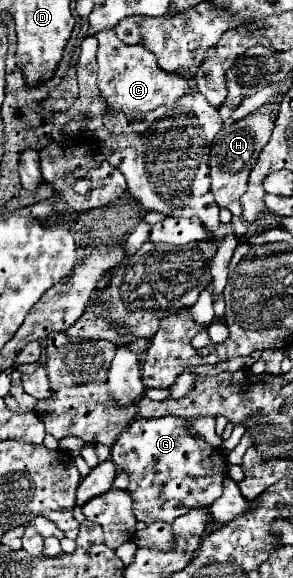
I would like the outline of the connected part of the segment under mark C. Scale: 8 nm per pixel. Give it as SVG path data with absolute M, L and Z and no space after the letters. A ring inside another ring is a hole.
M121 40L99 42L99 46L103 46L103 50L97 50L97 80L101 98L107 102L107 110L101 114L103 120L111 120L117 114L125 114L129 120L141 120L147 112L159 106L175 106L191 88L195 88L195 80L189 76L165 72L155 62L143 64L141 46L123 46Z

